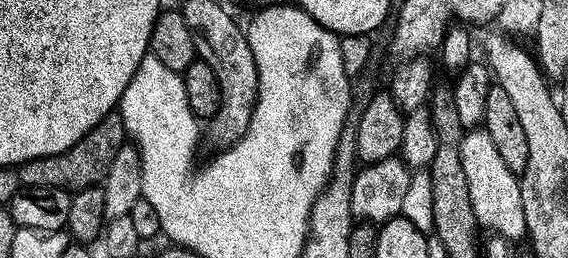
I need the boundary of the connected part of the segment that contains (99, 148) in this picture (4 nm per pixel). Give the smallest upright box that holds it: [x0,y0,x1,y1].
[17,113,127,193]

